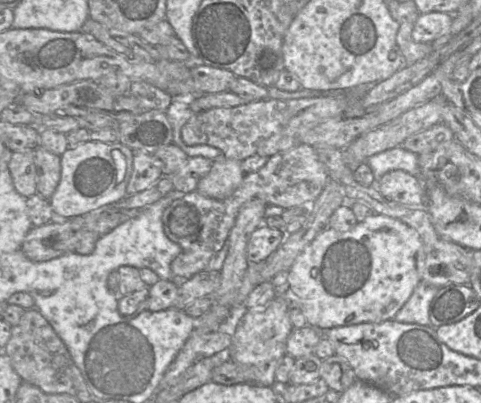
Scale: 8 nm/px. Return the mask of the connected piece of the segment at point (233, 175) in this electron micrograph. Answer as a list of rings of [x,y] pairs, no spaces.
[[[221,154],[214,159],[210,171],[198,181],[196,191],[212,199],[226,199],[240,187],[244,175],[239,161]]]

